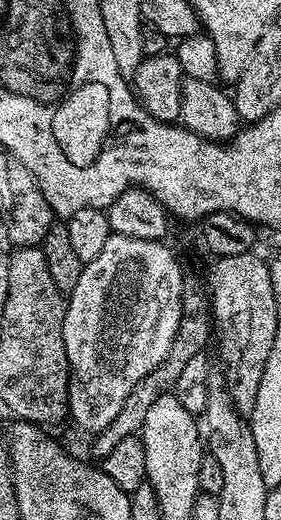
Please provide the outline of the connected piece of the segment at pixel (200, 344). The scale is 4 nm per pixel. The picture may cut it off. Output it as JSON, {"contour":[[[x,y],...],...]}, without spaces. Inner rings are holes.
{"contour":[[[190,284],[183,285],[182,315],[180,324],[176,328],[176,337],[172,340],[172,348],[168,348],[168,356],[164,356],[164,360],[160,360],[160,364],[156,364],[156,368],[152,368],[152,372],[148,372],[148,376],[144,376],[144,380],[140,380],[140,384],[136,384],[136,388],[128,392],[128,400],[124,400],[124,408],[120,408],[116,420],[112,420],[108,428],[93,435],[95,459],[106,458],[108,452],[112,452],[112,448],[116,448],[120,440],[124,440],[124,436],[138,434],[144,424],[144,415],[148,413],[148,408],[152,408],[152,404],[156,404],[160,396],[173,391],[181,370],[188,365],[188,360],[192,360],[192,356],[203,353],[207,349],[205,346],[209,344],[210,338],[212,342],[212,302],[207,291],[203,290],[198,286],[190,286]]]}

